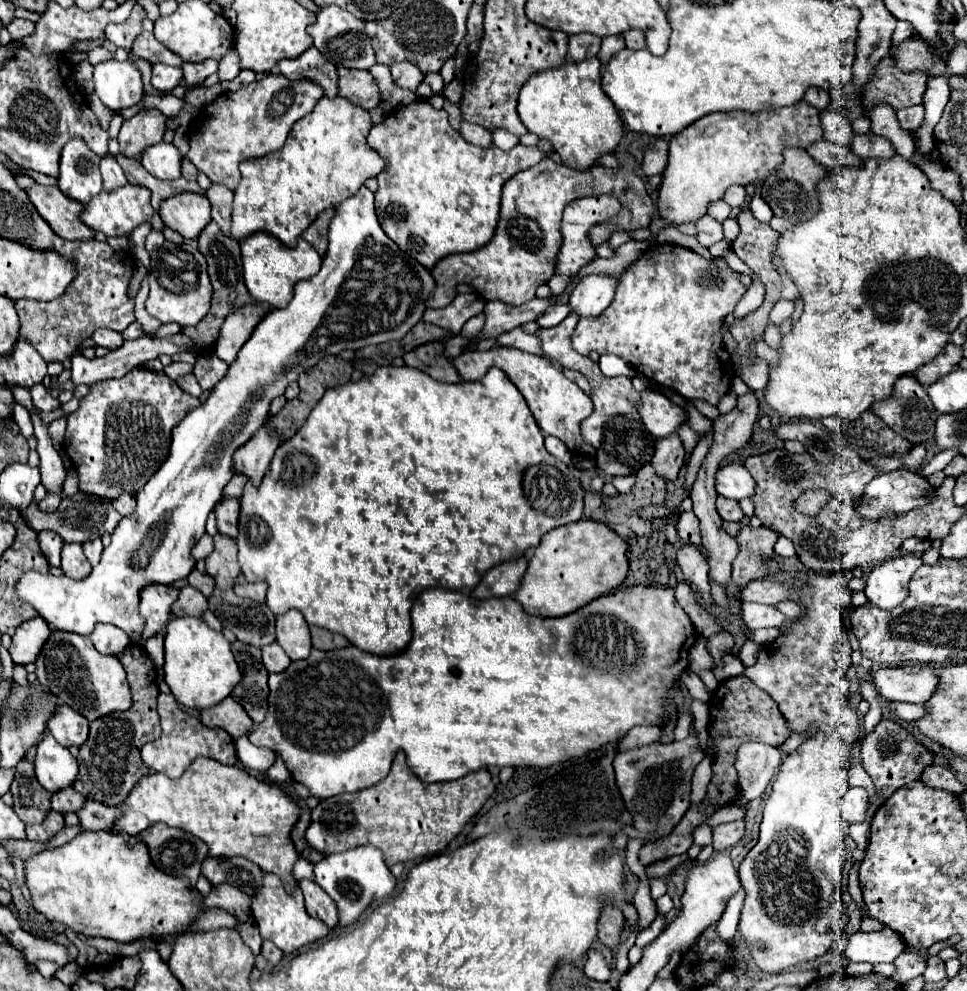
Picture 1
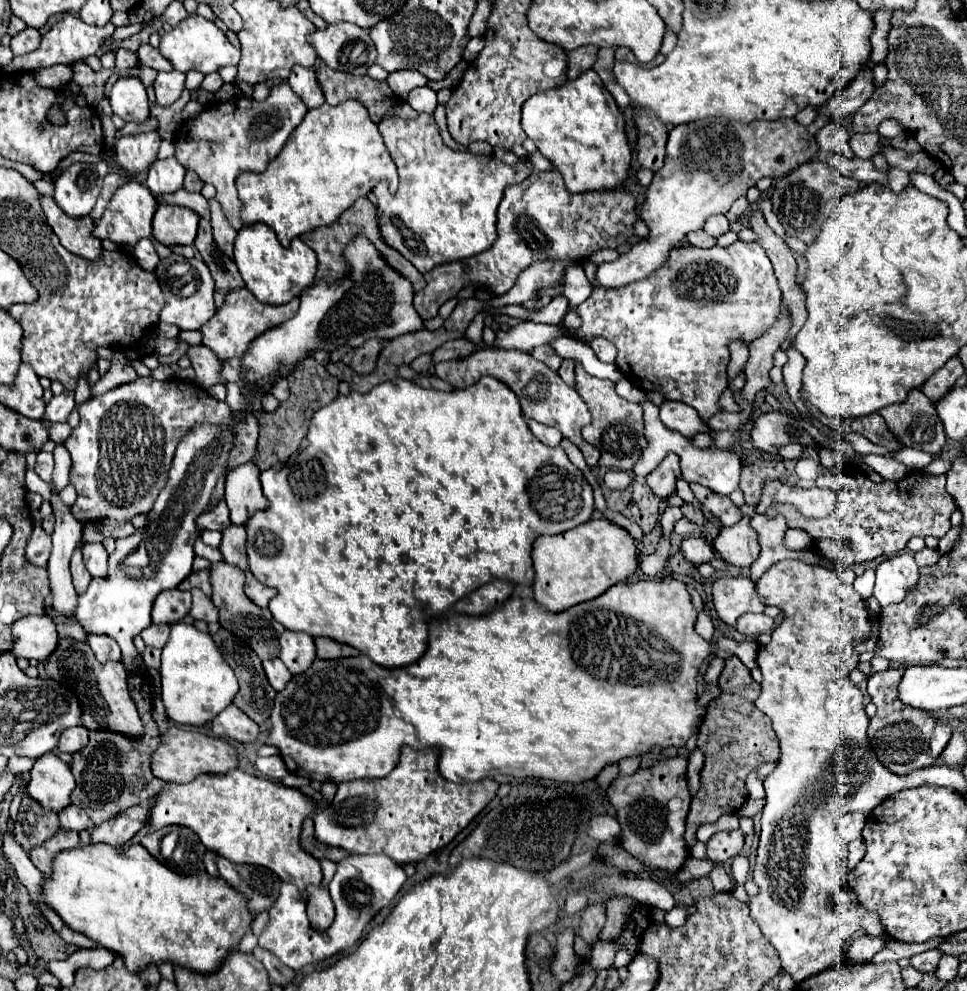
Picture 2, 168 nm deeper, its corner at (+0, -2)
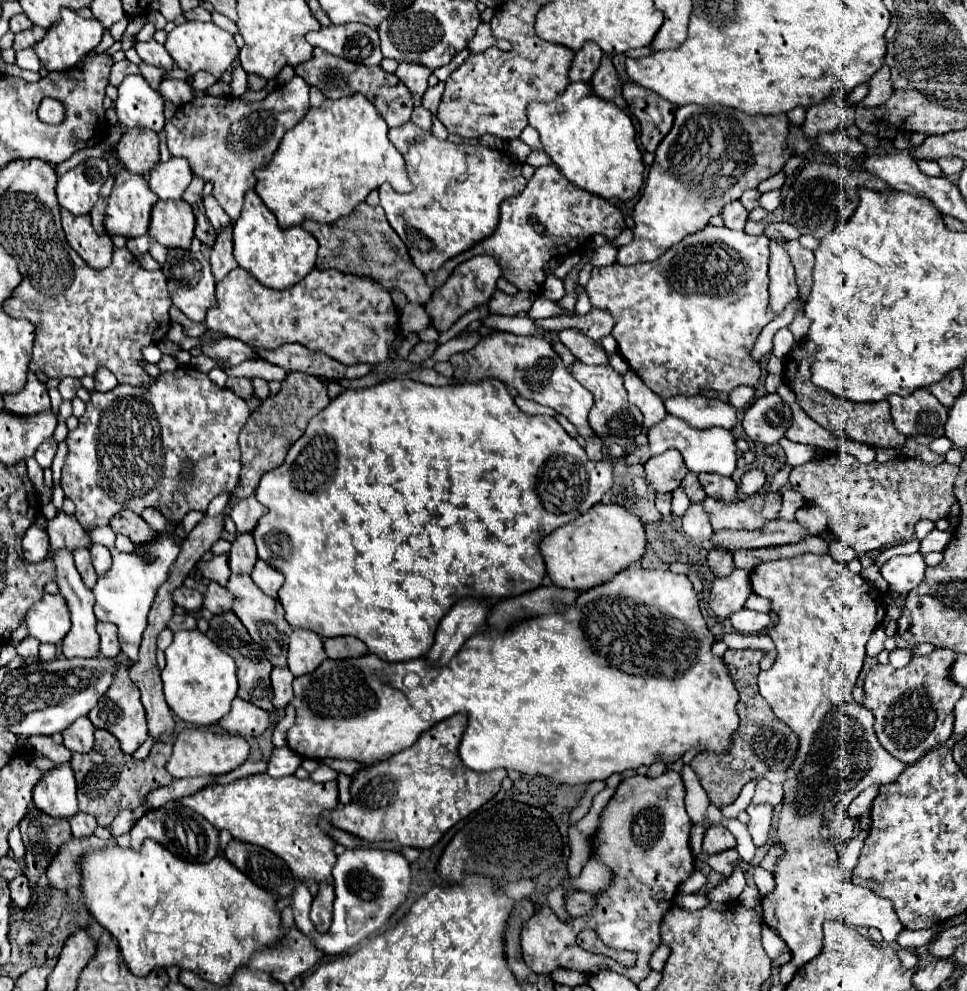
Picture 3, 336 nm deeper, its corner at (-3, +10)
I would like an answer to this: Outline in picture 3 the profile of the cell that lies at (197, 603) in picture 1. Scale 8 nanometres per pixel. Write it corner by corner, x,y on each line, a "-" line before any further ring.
211,582
207,586
207,592
203,594
203,606
213,612
213,614
219,614
219,612
227,612
231,610
231,604
233,604
233,598
231,598
231,592
215,582

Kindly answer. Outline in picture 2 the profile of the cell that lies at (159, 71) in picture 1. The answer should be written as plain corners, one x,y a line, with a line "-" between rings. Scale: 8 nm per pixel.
176,70
160,72
156,76
154,88
156,88
156,102
160,106
172,106
184,90
184,74

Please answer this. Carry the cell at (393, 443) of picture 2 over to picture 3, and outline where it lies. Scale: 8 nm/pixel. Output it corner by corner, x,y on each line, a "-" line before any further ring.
405,376
371,388
347,388
311,418
305,434
291,446
285,462
267,472
255,490
259,502
263,502
269,512
257,522
253,536
259,558
285,576
285,584
279,590
279,602
283,604
285,618
291,626
311,628
321,638
355,636
363,640
375,656
387,662
405,662
429,652
441,618
459,598
503,598
537,588
545,576
545,562
539,552
541,538
599,504
603,494
611,492
613,484
613,464
607,460
591,462
579,442
573,440
555,418
521,412
501,380
485,378
469,384
435,388

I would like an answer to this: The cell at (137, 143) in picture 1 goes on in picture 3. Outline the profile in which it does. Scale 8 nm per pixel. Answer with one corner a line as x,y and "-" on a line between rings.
127,128
115,150
129,172
147,174
159,162
159,136
149,128

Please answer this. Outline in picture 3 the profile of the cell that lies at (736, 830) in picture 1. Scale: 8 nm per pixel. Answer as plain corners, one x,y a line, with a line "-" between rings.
709,826
705,830
705,836
703,836
703,852
705,854
723,852
723,850
729,850
729,848
735,848
735,846
737,846
737,840
727,828

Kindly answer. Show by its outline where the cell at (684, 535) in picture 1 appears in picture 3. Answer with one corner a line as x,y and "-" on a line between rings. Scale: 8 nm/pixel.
691,472
683,478
681,488
685,490
685,494
689,496
689,500
691,500
691,502
703,502
703,500
707,498
707,494
703,492
703,488
701,488
701,486
699,486
699,482
697,482
697,476
695,476
695,474
691,474

